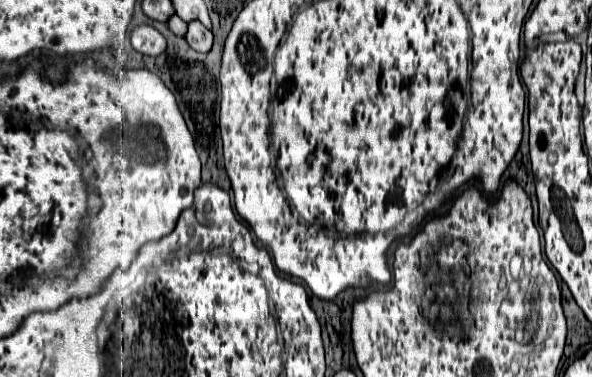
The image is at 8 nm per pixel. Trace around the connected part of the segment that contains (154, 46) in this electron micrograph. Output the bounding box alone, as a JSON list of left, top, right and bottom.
[131,25,167,55]

